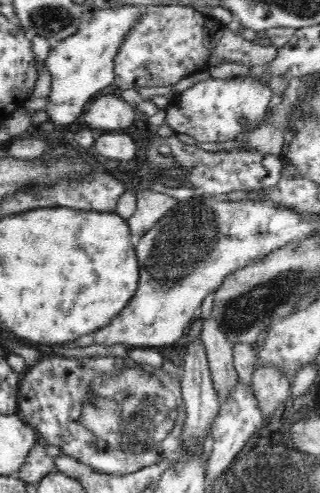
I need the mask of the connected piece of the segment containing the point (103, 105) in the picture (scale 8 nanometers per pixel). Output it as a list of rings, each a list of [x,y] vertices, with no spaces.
[[[116,94],[100,95],[95,99],[84,115],[89,128],[105,132],[126,130],[135,119],[135,111],[129,103]]]

